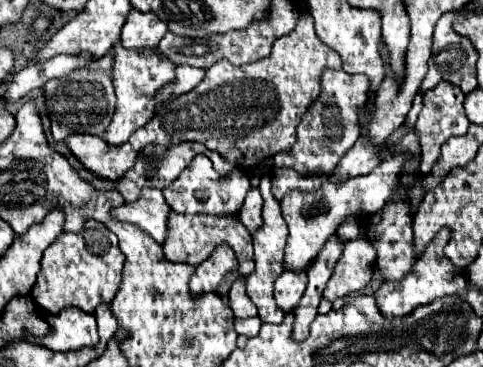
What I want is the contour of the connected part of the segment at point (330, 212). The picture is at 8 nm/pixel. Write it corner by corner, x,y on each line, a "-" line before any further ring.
392,156
390,160
382,160
370,174
366,176
356,176
348,178
344,182
324,182
320,190
314,192
300,192
300,190
290,190
282,200
282,216
288,224
288,244
284,250
284,270
292,272
304,272
324,246
326,238
336,232
336,226
344,222
344,218
354,216
358,212
372,214
384,206
384,202
390,198
390,194
396,190
398,174
402,172
404,156

